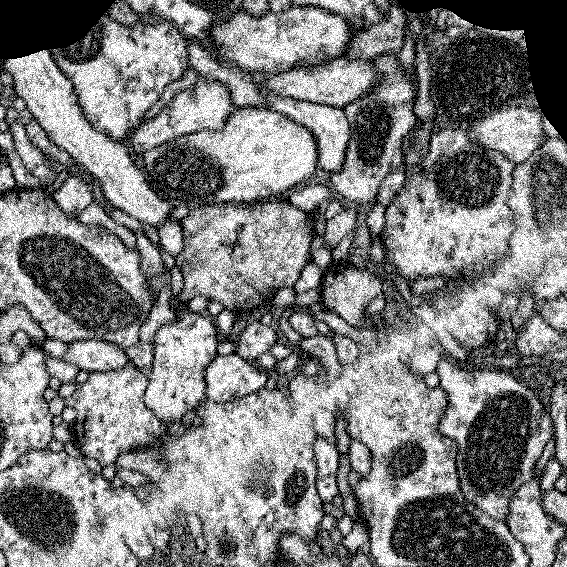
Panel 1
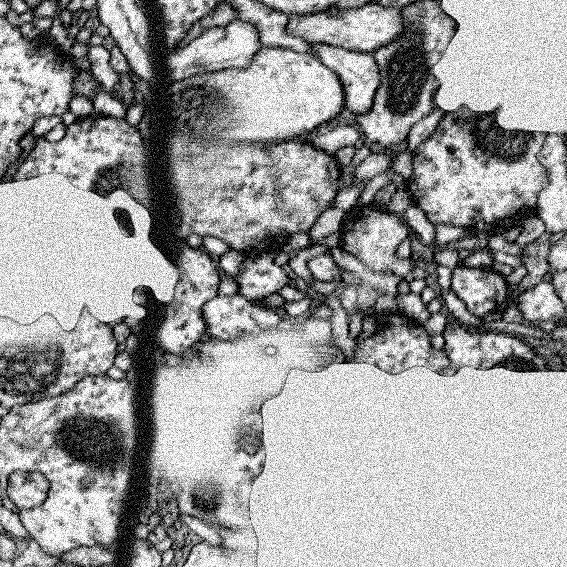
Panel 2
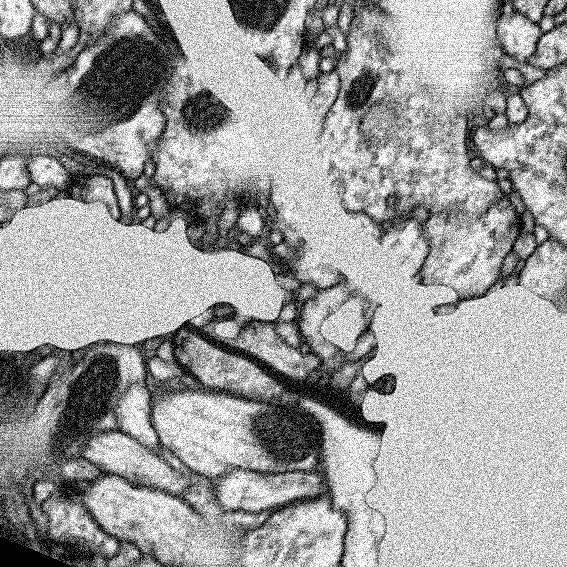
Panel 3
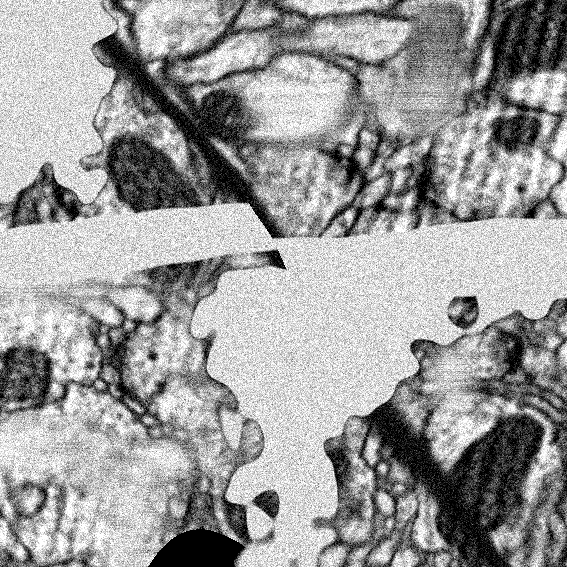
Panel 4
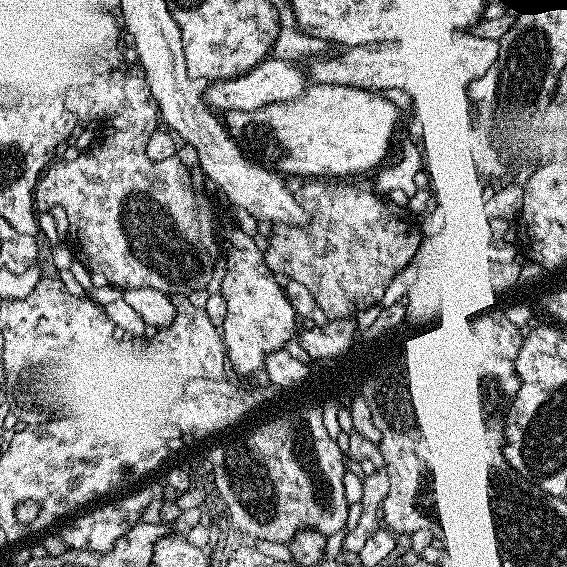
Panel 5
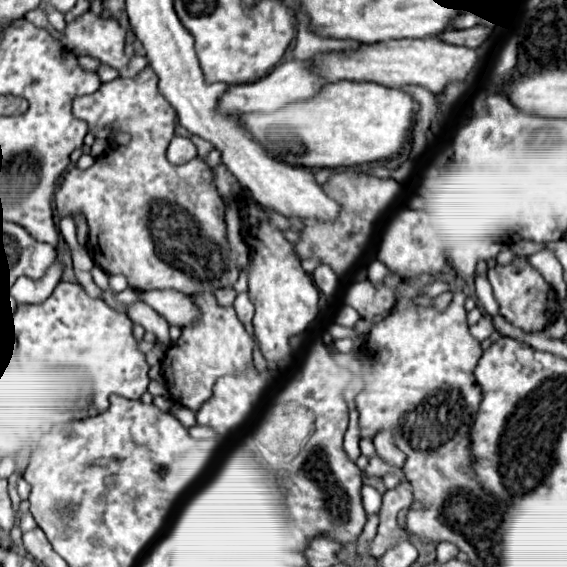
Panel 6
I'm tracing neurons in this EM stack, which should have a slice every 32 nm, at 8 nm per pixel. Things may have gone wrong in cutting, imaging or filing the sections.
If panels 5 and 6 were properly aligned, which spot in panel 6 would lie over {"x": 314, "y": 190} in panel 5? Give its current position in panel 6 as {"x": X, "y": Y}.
{"x": 340, "y": 181}

